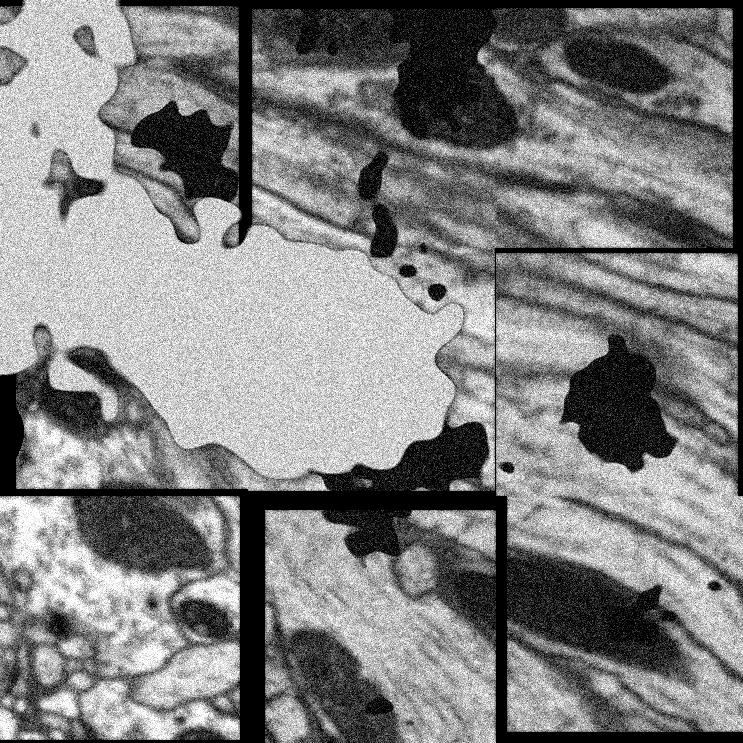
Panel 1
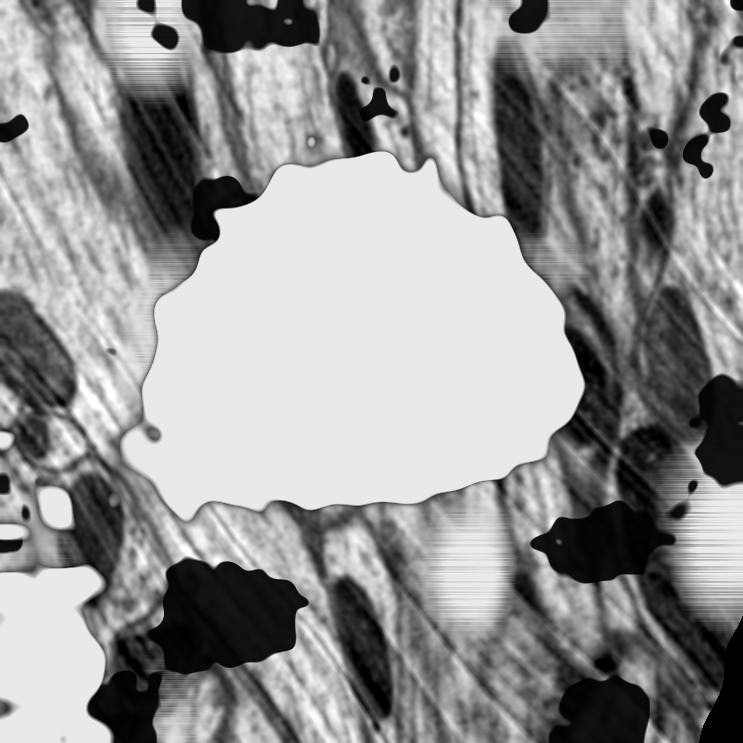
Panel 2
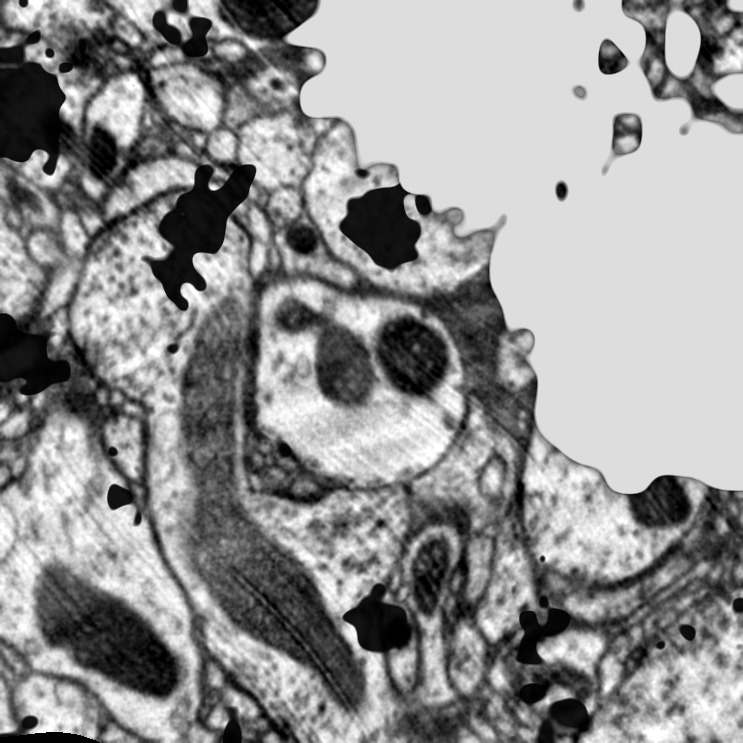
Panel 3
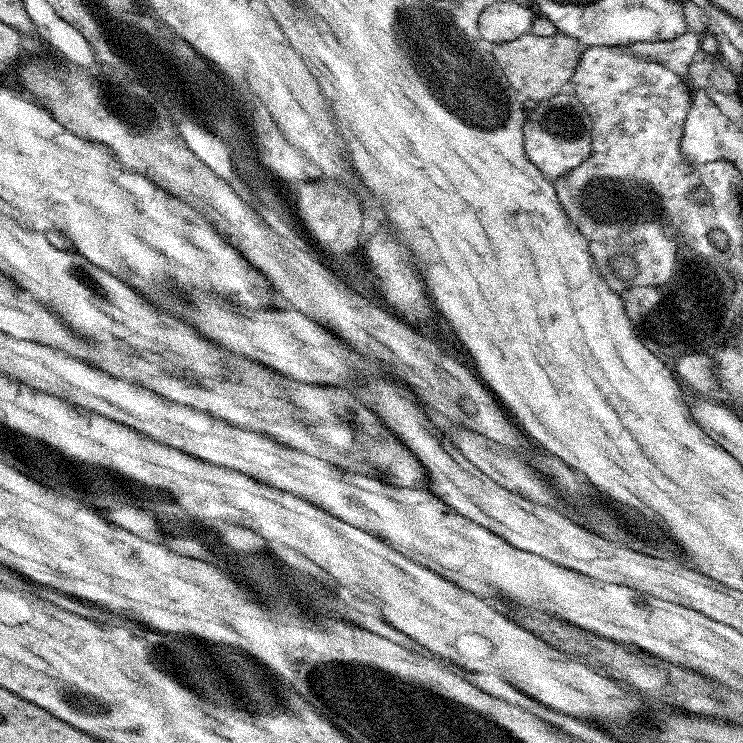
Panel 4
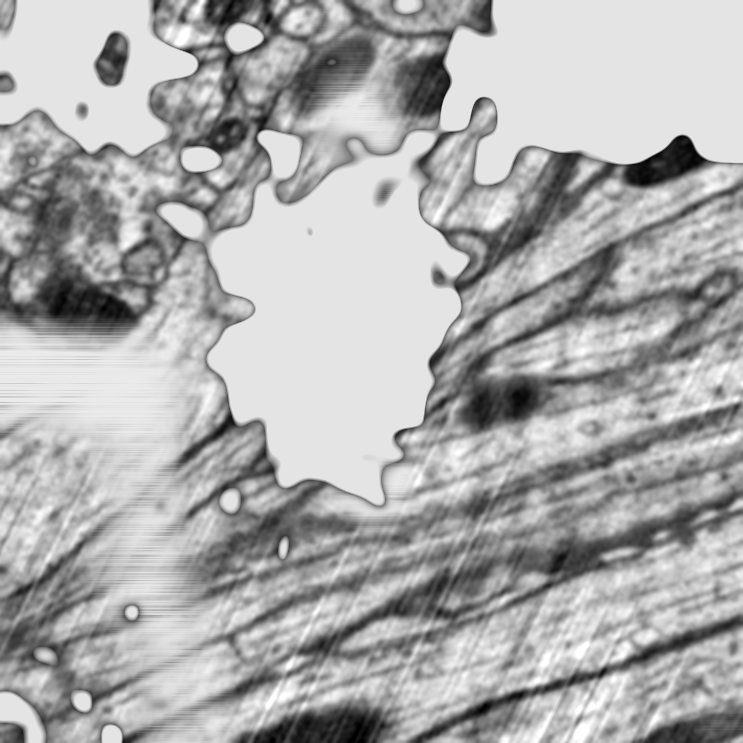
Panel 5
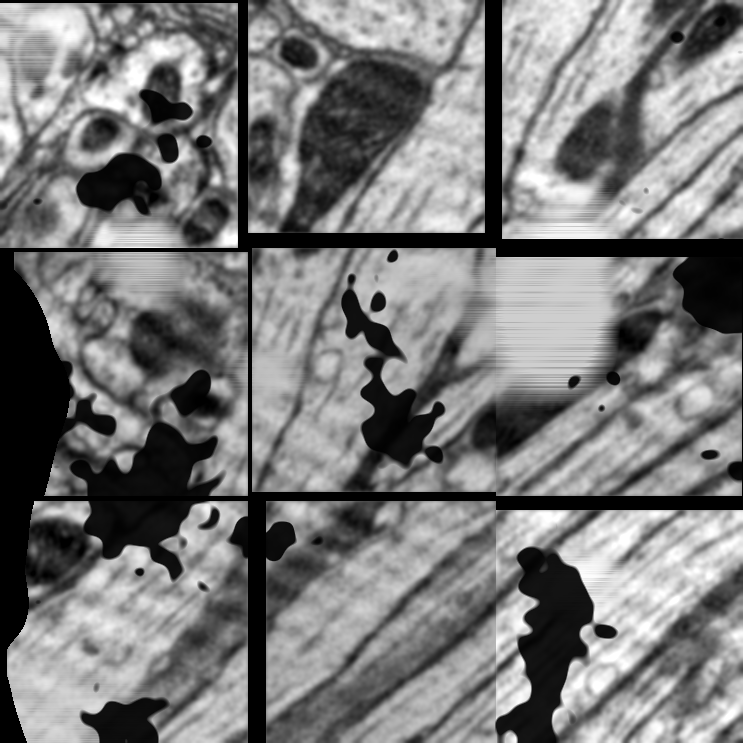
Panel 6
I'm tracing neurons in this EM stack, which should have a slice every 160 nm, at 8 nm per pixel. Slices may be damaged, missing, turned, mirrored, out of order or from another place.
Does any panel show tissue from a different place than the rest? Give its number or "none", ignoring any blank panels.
3

